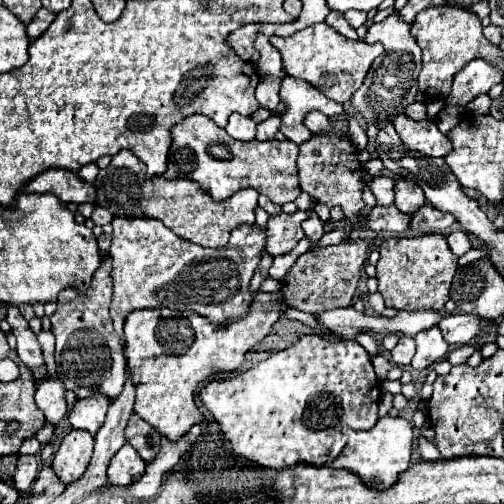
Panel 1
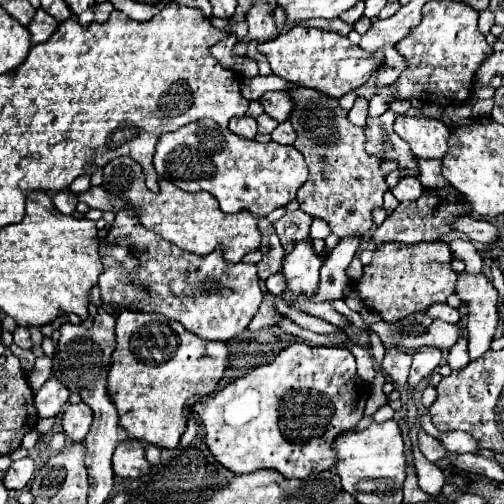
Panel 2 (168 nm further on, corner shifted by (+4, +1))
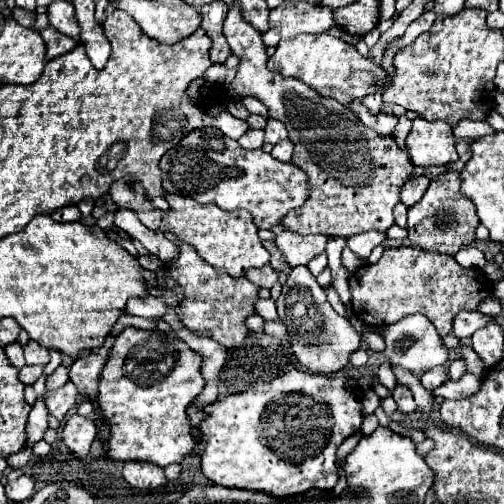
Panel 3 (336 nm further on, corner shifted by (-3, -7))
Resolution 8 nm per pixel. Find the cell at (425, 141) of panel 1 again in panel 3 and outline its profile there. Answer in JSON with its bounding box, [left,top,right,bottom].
[405,118,457,166]

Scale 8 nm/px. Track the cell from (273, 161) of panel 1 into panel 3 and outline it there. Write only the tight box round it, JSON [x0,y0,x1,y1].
[161,130,309,228]

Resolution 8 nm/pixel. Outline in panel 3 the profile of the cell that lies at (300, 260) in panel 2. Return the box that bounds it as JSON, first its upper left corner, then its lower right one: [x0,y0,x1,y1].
[277,266,361,372]

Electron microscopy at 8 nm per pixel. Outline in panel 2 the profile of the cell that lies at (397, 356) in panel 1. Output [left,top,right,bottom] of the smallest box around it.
[382,348,412,388]

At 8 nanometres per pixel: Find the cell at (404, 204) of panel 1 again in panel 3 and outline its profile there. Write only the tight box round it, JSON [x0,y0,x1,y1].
[401,176,429,206]

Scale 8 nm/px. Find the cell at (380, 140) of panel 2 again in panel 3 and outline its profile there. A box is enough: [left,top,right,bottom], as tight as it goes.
[349,104,399,136]

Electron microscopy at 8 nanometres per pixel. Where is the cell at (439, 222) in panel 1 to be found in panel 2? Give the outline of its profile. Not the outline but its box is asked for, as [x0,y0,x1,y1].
[456,216,502,244]

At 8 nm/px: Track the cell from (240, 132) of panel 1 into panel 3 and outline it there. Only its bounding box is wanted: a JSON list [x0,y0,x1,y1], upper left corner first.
[239,130,265,150]

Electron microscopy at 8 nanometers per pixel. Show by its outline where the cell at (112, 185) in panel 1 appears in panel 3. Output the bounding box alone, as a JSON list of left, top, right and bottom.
[109,176,269,278]

